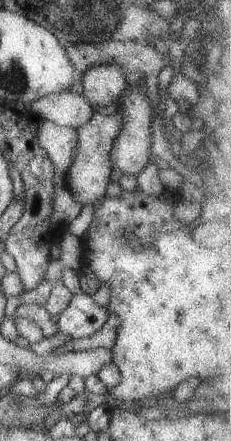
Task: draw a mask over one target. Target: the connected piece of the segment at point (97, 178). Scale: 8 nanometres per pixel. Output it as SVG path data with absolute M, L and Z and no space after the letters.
M114 105L112 114L102 114L102 112L93 112L90 119L79 128L75 129L77 135L77 144L74 148L74 157L71 166L62 178L64 189L77 201L82 207L88 204L96 204L98 200L104 198L104 193L109 184L109 168L107 155L111 150L113 139L121 130L121 121L123 114L118 111L118 106Z

